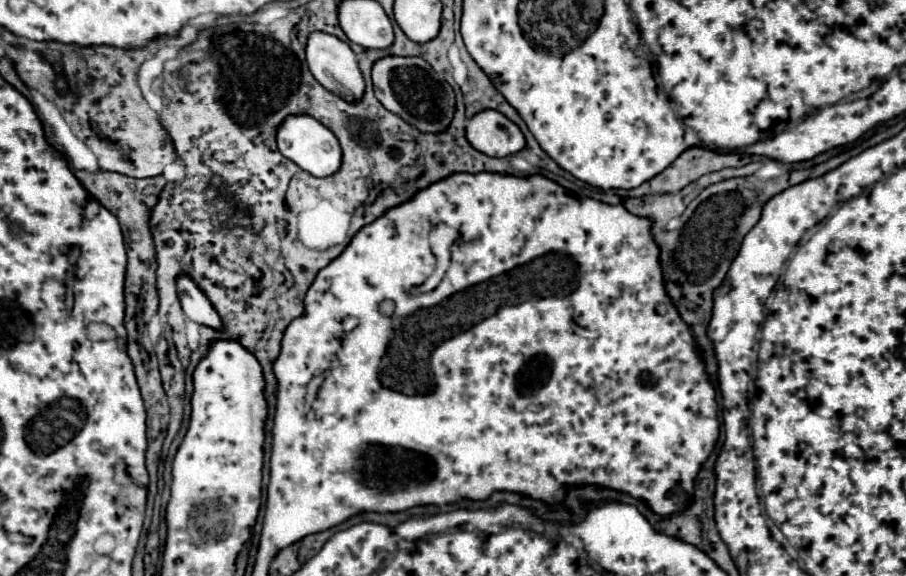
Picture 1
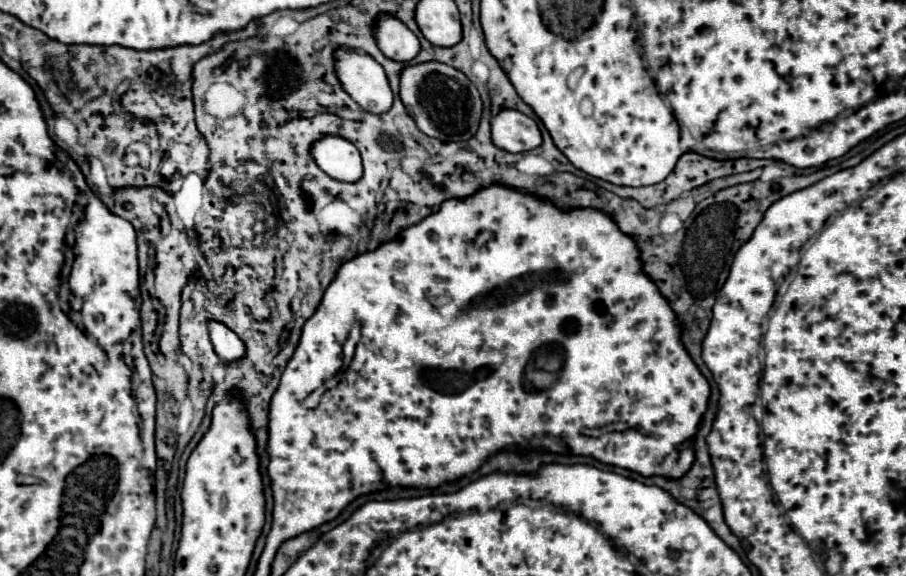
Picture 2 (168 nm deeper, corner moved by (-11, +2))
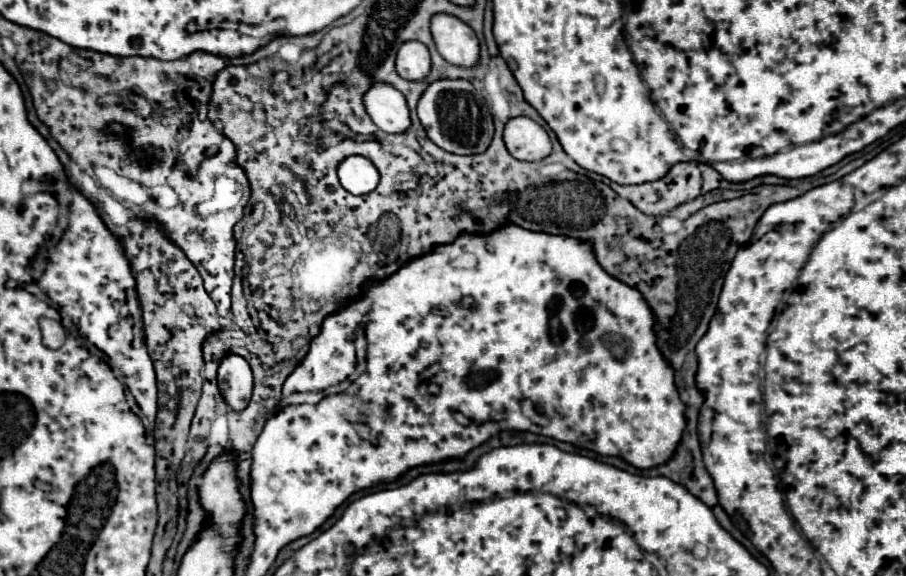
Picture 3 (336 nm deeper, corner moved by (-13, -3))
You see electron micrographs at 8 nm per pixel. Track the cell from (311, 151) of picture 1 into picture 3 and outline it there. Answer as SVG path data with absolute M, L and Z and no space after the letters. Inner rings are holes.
M348 156L338 164L338 180L350 194L368 194L378 184L378 170L364 156Z

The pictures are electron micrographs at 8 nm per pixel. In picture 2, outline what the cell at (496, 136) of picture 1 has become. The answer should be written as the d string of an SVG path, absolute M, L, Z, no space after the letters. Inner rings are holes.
M504 109L492 119L492 141L504 151L524 153L540 147L542 135L534 119L516 109Z

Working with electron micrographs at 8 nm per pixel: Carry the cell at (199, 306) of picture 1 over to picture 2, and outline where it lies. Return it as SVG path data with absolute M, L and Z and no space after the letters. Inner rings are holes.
M210 321L208 329L210 329L210 339L214 345L214 351L222 361L236 363L244 357L244 343L240 341L240 337L234 331L230 331L226 325L222 325L218 321Z

